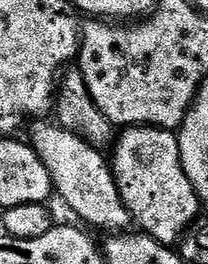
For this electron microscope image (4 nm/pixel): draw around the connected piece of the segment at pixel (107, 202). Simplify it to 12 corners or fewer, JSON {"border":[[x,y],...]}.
{"border":[[38,122],[28,135],[59,196],[91,229],[132,217],[107,157]]}

